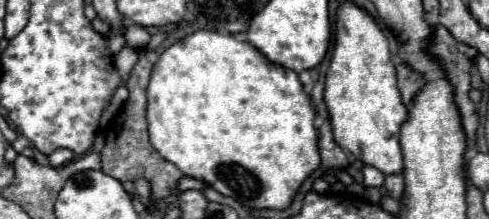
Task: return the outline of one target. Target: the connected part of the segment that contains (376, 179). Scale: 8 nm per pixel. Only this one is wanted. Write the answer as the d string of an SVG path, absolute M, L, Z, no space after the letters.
M373 166L363 168L363 184L365 186L383 186L383 180L385 180L385 176L377 168L373 168Z

